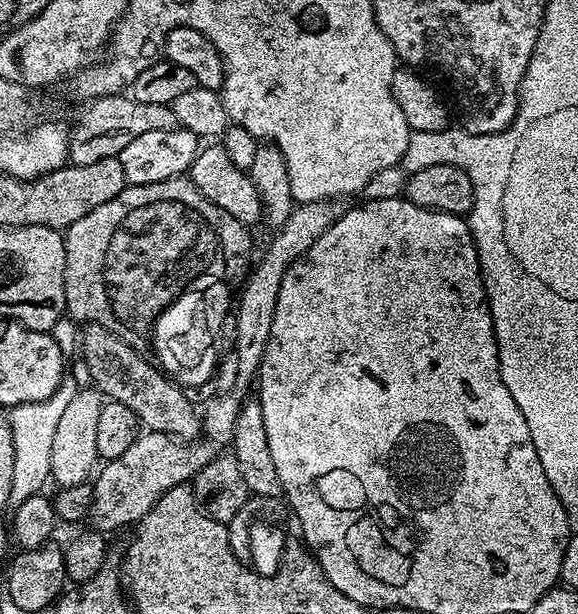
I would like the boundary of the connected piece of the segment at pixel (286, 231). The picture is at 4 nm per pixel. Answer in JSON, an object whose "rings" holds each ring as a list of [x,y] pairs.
{"rings":[[[342,200],[327,202],[303,202],[295,205],[290,216],[277,227],[274,238],[267,246],[262,260],[249,271],[244,291],[234,302],[234,322],[236,318],[235,349],[239,351],[238,372],[240,380],[255,379],[264,358],[264,346],[270,340],[270,324],[274,324],[274,308],[278,304],[278,288],[289,267],[304,255],[322,235],[345,213],[347,203]]]}

